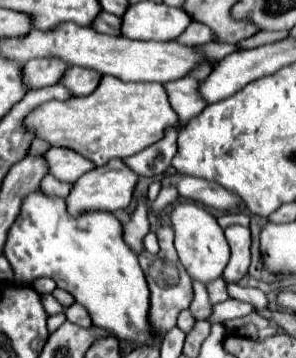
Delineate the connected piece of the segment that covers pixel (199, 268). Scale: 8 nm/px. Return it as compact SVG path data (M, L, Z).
M179 204L171 214L171 222L175 230L175 248L179 260L185 266L191 280L201 282L203 286L217 280L223 274L229 260L229 246L217 220L199 204Z

